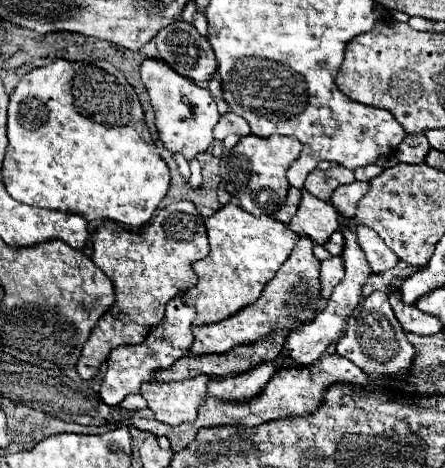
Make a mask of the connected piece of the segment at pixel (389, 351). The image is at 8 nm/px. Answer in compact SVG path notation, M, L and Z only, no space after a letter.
M373 292L361 300L361 304L355 308L351 318L347 320L345 336L337 342L337 354L357 364L369 376L387 374L387 376L401 378L409 370L415 350L405 340L405 332L399 326L385 292Z

